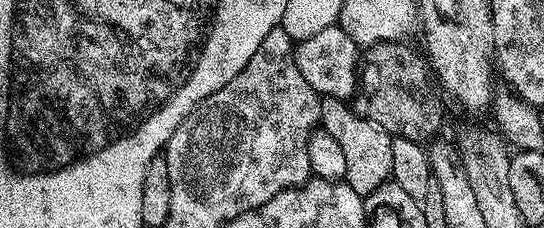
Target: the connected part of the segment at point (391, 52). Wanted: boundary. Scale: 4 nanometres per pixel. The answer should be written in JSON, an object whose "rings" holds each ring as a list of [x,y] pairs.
{"rings":[[[404,41],[375,43],[363,52],[358,67],[359,94],[351,100],[350,106],[357,115],[374,121],[374,125],[393,137],[406,137],[415,143],[427,144],[437,134],[435,131],[439,129],[444,115],[432,92],[434,79],[429,66],[406,44]]]}

